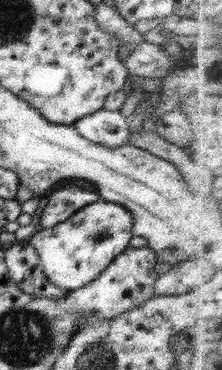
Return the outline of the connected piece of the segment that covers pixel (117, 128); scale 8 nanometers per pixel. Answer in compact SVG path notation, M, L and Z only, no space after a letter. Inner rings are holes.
M102 109L90 116L85 116L73 126L86 140L115 149L129 145L129 121L130 118L123 116L121 112Z

